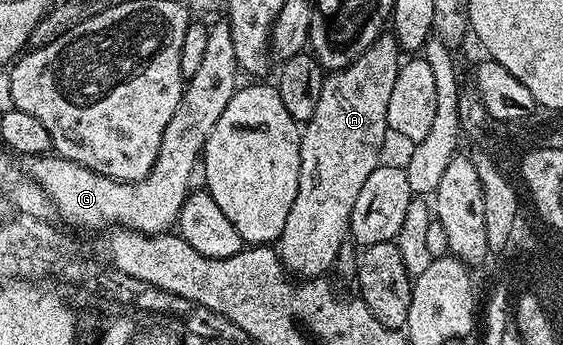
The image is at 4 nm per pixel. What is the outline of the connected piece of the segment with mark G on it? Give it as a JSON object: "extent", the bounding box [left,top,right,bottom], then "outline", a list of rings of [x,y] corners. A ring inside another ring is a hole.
{"extent":[18,21,238,235],"outline":[[[226,21],[213,22],[206,37],[206,54],[194,77],[187,80],[178,109],[174,109],[174,117],[170,117],[170,125],[166,125],[152,171],[136,183],[123,183],[99,175],[55,153],[23,156],[18,166],[35,183],[42,185],[44,192],[52,199],[55,214],[60,214],[66,222],[76,227],[101,232],[115,227],[129,227],[143,235],[171,232],[177,226],[182,205],[190,194],[190,168],[202,156],[210,133],[214,133],[214,125],[218,125],[218,117],[222,117],[226,105],[230,105],[230,97],[234,97],[238,90],[236,75],[238,64],[234,41],[230,37],[230,25]]]}

